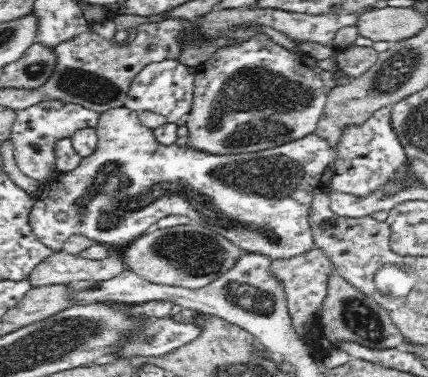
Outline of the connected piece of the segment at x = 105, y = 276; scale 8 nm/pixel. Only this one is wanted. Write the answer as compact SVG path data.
M111 248L107 259L87 260L79 255L71 255L61 250L60 252L54 252L53 255L50 255L45 261L42 261L34 271L30 273L27 280L32 284L32 287L70 284L71 282L86 280L109 280L126 270L126 266L120 255L121 250L119 248Z

